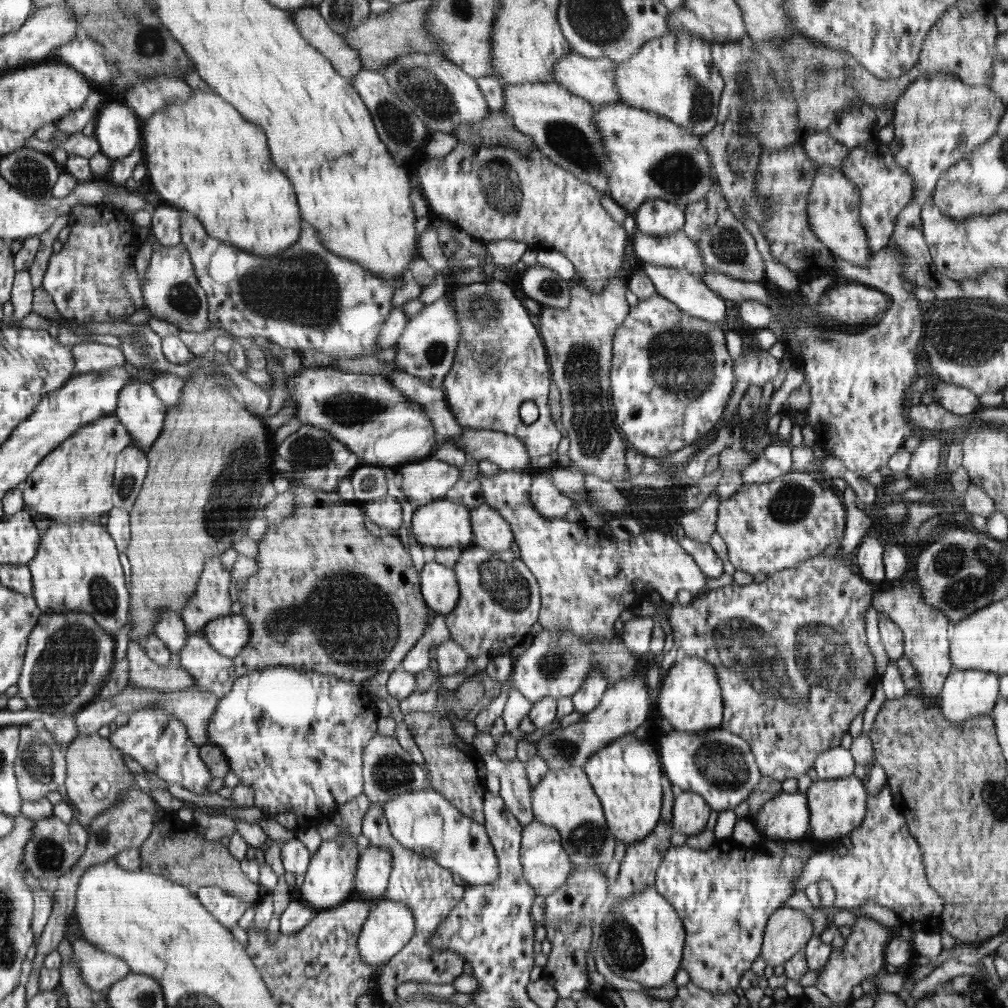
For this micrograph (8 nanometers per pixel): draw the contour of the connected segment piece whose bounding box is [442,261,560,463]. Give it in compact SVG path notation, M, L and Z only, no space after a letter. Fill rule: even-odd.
M484 264L486 279L456 286L450 294L454 309L457 311L458 322L462 324L461 340L455 349L456 356L442 386L449 409L457 417L462 427L472 429L495 430L505 432L520 438L528 448L530 459L536 463L540 456L552 455L554 448L560 442L560 430L551 417L548 405L548 388L550 388L550 367L546 348L540 340L536 326L530 322L530 316L522 302L514 296L512 288L501 280L492 277L494 265ZM526 400L533 400L539 408L539 417L531 424L525 424L520 419L520 406Z

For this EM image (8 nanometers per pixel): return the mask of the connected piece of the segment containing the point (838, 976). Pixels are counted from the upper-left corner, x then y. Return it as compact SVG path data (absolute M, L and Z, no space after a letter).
M863 913L856 914L852 933L846 938L846 944L839 950L832 948L828 962L819 969L818 978L814 984L819 988L833 1003L846 1005L852 1001L852 988L861 984L862 980L878 972L886 964L884 951L890 942L891 930L878 921L871 919Z

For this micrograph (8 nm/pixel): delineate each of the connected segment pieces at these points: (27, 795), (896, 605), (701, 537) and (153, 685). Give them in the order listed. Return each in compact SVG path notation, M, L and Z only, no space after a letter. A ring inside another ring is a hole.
M22 725L19 731L20 746L18 746L18 757L14 760L19 794L22 800L38 802L46 799L49 792L56 792L60 786L65 786L67 772L65 749L58 746L54 736L46 730L36 732L29 725Z
M916 578L910 581L900 584L900 586L894 586L892 590L888 592L875 592L872 593L872 606L880 613L886 613L890 617L890 621L898 625L898 628L902 631L904 638L904 651L903 658L909 661L909 664L915 671L917 682L919 683L918 691L920 696L926 700L939 700L944 682L951 672L952 664L950 659L950 629L952 627L948 620L948 616L940 612L940 610L926 604L924 596L920 594L920 588L918 588L918 582Z
M712 492L698 508L691 511L680 511L678 522L685 530L685 536L696 542L708 543L710 536L717 531L718 494Z
M128 642L128 644L128 687L161 692L182 692L195 688L196 681L181 666L169 664L166 667L160 667L145 654L144 646L136 642Z

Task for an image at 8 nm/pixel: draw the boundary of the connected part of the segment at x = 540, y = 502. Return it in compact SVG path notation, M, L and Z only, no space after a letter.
M537 470L533 473L530 498L533 500L534 508L542 514L542 518L565 518L571 508L581 505L558 490L548 470Z

